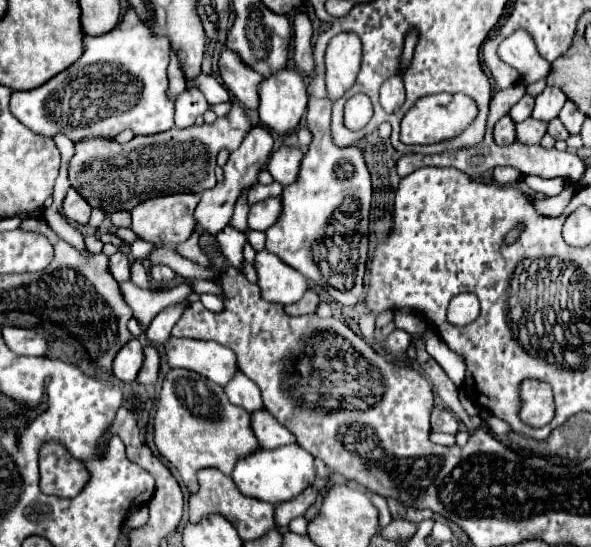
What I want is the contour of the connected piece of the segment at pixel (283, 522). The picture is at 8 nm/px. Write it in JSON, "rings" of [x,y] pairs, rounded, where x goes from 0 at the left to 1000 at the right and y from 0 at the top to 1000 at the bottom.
{"rings":[[[525,888],[508,907],[501,907],[497,914],[470,921],[470,929],[467,929],[467,958],[470,962],[487,962],[491,951],[511,943],[535,918],[535,907],[538,907],[538,896]]]}

